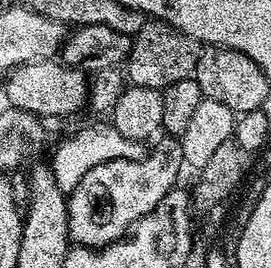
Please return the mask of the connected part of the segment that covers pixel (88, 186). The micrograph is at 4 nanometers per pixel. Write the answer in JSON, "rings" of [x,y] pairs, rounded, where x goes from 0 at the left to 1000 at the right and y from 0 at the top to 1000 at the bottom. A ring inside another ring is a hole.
{"rings":[[[649,567],[557,571],[517,597],[450,590],[362,612],[247,728],[255,892],[284,918],[328,925],[439,903],[642,705],[664,634],[672,638],[672,593]]]}

